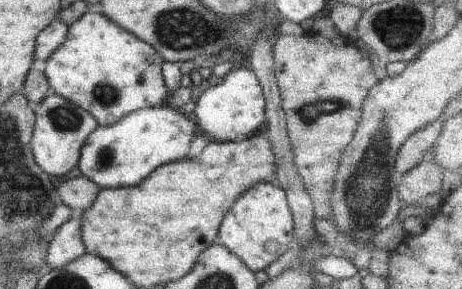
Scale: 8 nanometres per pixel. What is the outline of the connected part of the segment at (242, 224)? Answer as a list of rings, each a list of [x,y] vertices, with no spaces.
[[[265,181],[253,184],[235,199],[221,221],[217,238],[219,244],[241,258],[252,271],[266,269],[271,262],[290,250],[295,245],[294,241],[294,220],[286,192]]]

